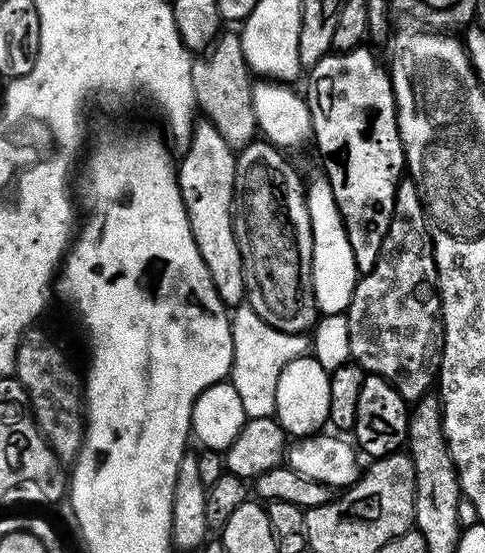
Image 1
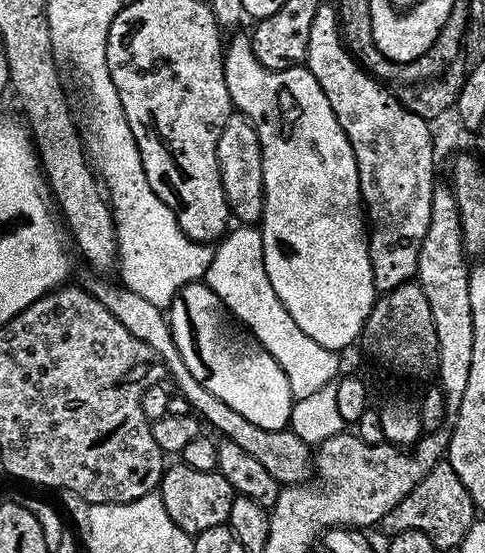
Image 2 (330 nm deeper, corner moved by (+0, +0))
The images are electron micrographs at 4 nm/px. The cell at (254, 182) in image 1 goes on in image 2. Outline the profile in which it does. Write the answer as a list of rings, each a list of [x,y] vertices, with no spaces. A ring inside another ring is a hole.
[[[238,111],[228,115],[222,134],[218,134],[218,166],[229,213],[237,216],[241,225],[255,225],[264,214],[262,146],[254,126]]]

